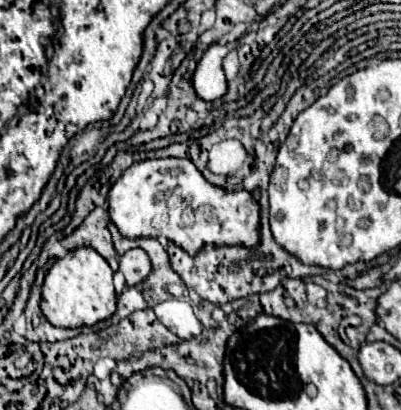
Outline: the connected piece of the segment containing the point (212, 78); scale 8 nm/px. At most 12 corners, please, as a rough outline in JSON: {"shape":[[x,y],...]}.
{"shape":[[213,44],[193,74],[199,98],[211,102],[227,92],[221,62],[233,48]]}

